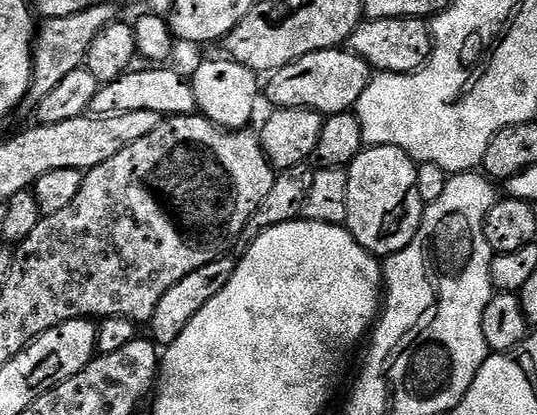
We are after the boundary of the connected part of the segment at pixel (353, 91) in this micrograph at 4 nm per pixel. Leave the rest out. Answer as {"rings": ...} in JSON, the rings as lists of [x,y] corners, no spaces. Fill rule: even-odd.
{"rings":[[[330,47],[324,51],[314,51],[280,71],[274,72],[265,83],[265,99],[271,102],[272,108],[307,107],[320,115],[336,115],[342,111],[350,111],[356,101],[365,93],[369,81],[373,77],[371,66],[349,49]]]}

